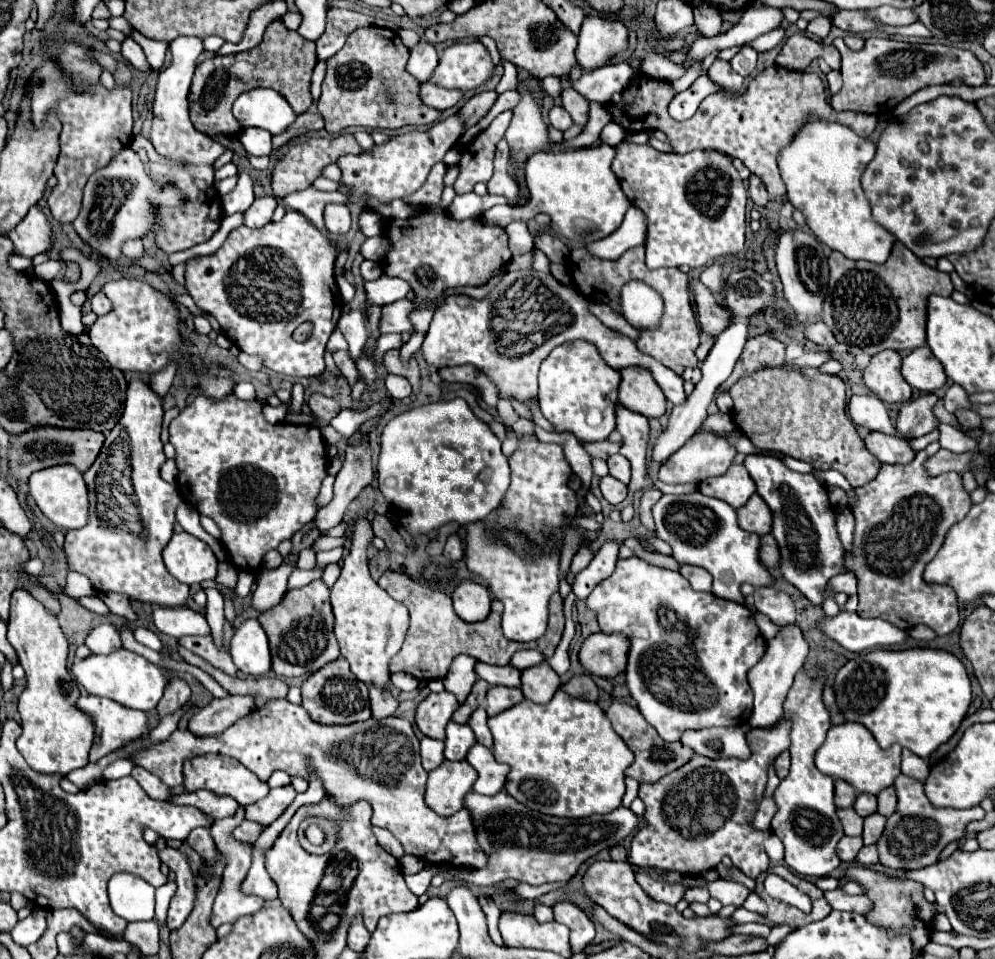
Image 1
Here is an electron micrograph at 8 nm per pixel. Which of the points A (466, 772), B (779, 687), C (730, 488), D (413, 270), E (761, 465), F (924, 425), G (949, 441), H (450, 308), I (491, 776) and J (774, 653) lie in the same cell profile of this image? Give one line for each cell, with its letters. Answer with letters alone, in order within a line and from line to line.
A
B J
C
D
E
F
G
H
I

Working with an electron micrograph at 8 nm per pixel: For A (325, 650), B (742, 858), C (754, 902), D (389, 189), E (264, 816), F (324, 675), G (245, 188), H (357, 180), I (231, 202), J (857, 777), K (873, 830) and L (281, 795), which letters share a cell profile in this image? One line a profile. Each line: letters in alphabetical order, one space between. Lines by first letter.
A
B
C
D H
E L
F
G I
J
K

